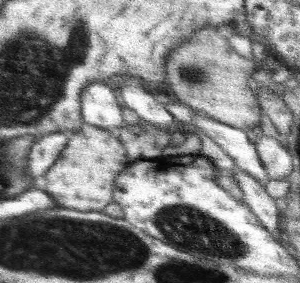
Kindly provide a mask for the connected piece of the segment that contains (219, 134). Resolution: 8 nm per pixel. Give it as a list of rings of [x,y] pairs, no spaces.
[[[173,100],[170,102],[170,105],[165,104],[165,107],[168,107],[168,112],[174,117],[176,123],[191,123],[196,125],[196,127],[210,137],[214,143],[217,143],[242,171],[251,174],[254,179],[258,179],[263,185],[270,180],[268,170],[264,168],[264,164],[262,164],[262,160],[260,160],[254,140],[248,133],[242,129],[236,129],[222,122],[215,121],[204,114],[194,112],[192,108],[187,104],[183,104],[181,101]]]

